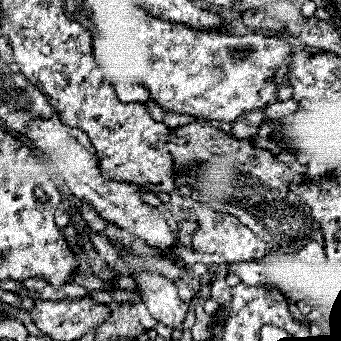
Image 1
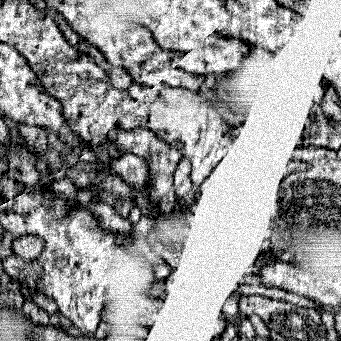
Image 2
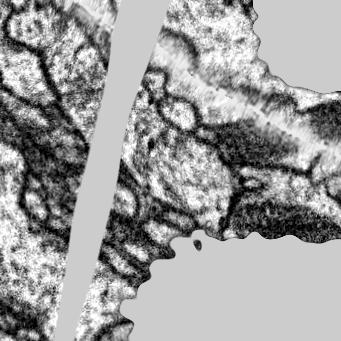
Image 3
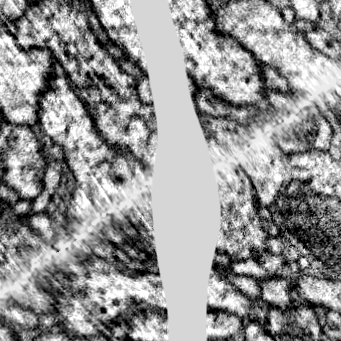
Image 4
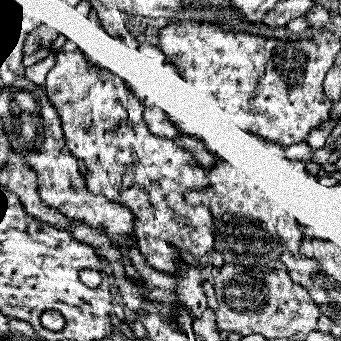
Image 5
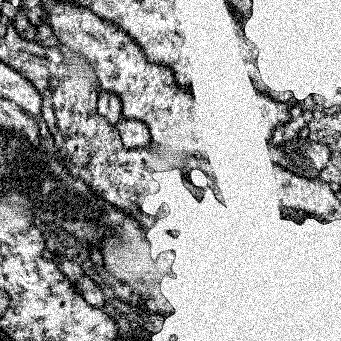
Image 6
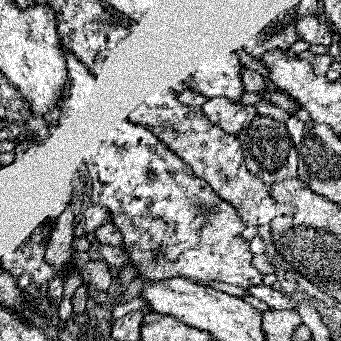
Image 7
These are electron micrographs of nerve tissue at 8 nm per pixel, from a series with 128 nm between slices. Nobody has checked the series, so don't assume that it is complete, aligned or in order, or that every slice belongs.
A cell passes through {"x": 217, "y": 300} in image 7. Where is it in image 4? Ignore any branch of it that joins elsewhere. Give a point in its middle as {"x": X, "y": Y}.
{"x": 92, "y": 293}

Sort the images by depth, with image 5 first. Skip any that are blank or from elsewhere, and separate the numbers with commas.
5, 1, 6, 3, 2, 4, 7

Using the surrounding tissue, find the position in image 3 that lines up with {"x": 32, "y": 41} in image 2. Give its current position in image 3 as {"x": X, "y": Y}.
{"x": 57, "y": 44}

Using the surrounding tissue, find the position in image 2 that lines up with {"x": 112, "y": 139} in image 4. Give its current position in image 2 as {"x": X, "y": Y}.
{"x": 95, "y": 124}

